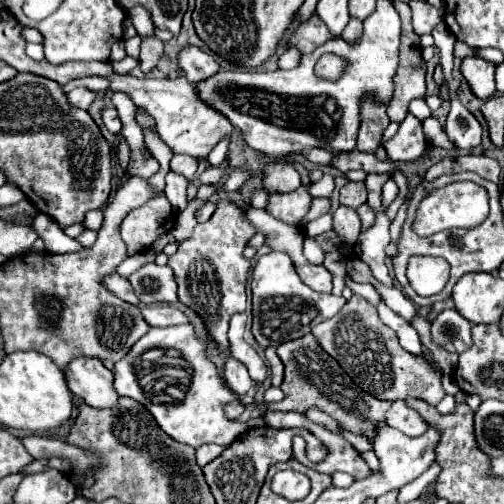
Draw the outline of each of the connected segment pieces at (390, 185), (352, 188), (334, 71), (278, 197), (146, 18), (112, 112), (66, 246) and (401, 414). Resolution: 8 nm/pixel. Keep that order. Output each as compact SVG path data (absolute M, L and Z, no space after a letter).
M387 180L385 184L383 184L383 206L387 208L393 200L395 200L395 196L399 194L399 188L397 188L397 184L393 182L393 180Z
M347 182L343 188L341 188L341 198L339 202L343 206L349 206L349 208L359 208L361 204L367 202L367 188L365 188L365 182Z
M325 54L315 66L315 74L325 80L337 80L343 74L343 70L345 70L345 60L333 54Z
M299 186L289 194L271 194L267 212L275 214L275 218L281 218L287 224L301 226L301 218L311 206L311 194L307 192L307 188L309 186Z
M133 6L129 10L129 16L131 16L131 20L133 20L133 24L135 24L137 32L139 32L139 36L151 36L153 34L155 26L153 26L151 14L149 14L149 10L145 10L145 6Z
M115 108L103 110L103 122L105 122L105 126L107 126L111 132L115 132L115 134L121 132L121 120L119 120Z
M45 214L35 216L33 228L35 228L35 232L39 234L39 238L45 242L45 252L63 254L63 252L81 250L79 242L77 242L75 238L69 238L69 236L59 228L59 224L57 224L53 218L45 216Z
M393 402L387 410L387 424L401 430L407 436L421 436L425 432L425 420L411 410L405 402Z

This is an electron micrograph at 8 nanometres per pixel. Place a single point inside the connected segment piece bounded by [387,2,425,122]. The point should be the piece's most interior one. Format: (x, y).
(410, 81)

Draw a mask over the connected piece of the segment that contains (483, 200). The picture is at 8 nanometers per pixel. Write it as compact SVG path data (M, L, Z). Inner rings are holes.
M455 182L441 190L429 192L423 198L417 218L415 218L415 232L419 236L431 236L453 228L471 229L482 224L489 215L489 197L487 190L473 182Z

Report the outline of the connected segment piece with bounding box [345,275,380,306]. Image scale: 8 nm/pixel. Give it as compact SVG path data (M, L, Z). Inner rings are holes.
M349 275L346 276L345 283L353 293L361 295L374 306L378 305L380 300L379 294L371 284L360 284L353 282Z

